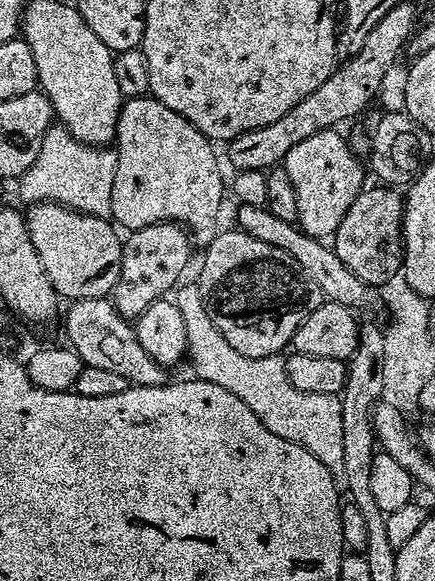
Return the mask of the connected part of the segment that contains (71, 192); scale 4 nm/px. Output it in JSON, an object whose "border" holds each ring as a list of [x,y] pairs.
{"border":[[[51,123],[40,145],[40,154],[36,154],[36,162],[32,162],[32,166],[28,166],[26,173],[17,181],[18,192],[26,199],[27,205],[51,200],[53,204],[63,204],[76,212],[105,217],[110,211],[117,157],[118,153],[113,147],[85,144],[72,138],[63,124]]]}

